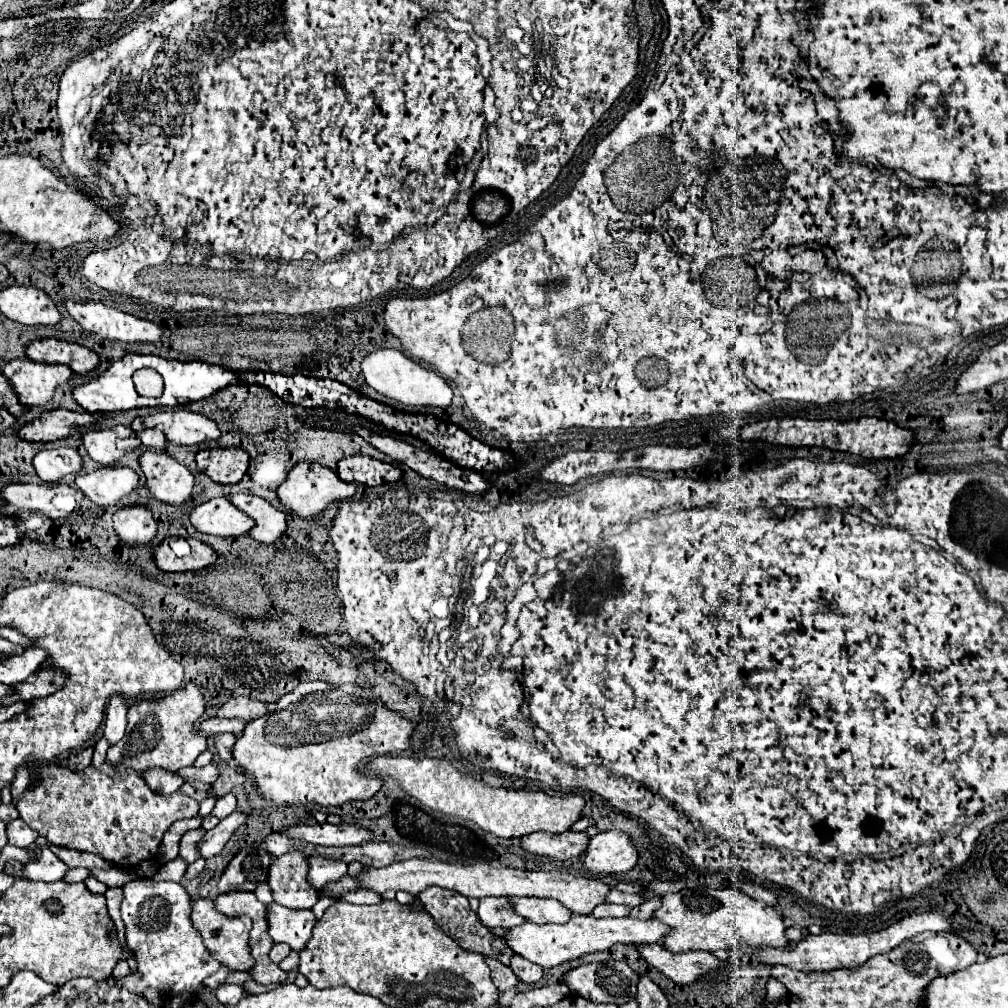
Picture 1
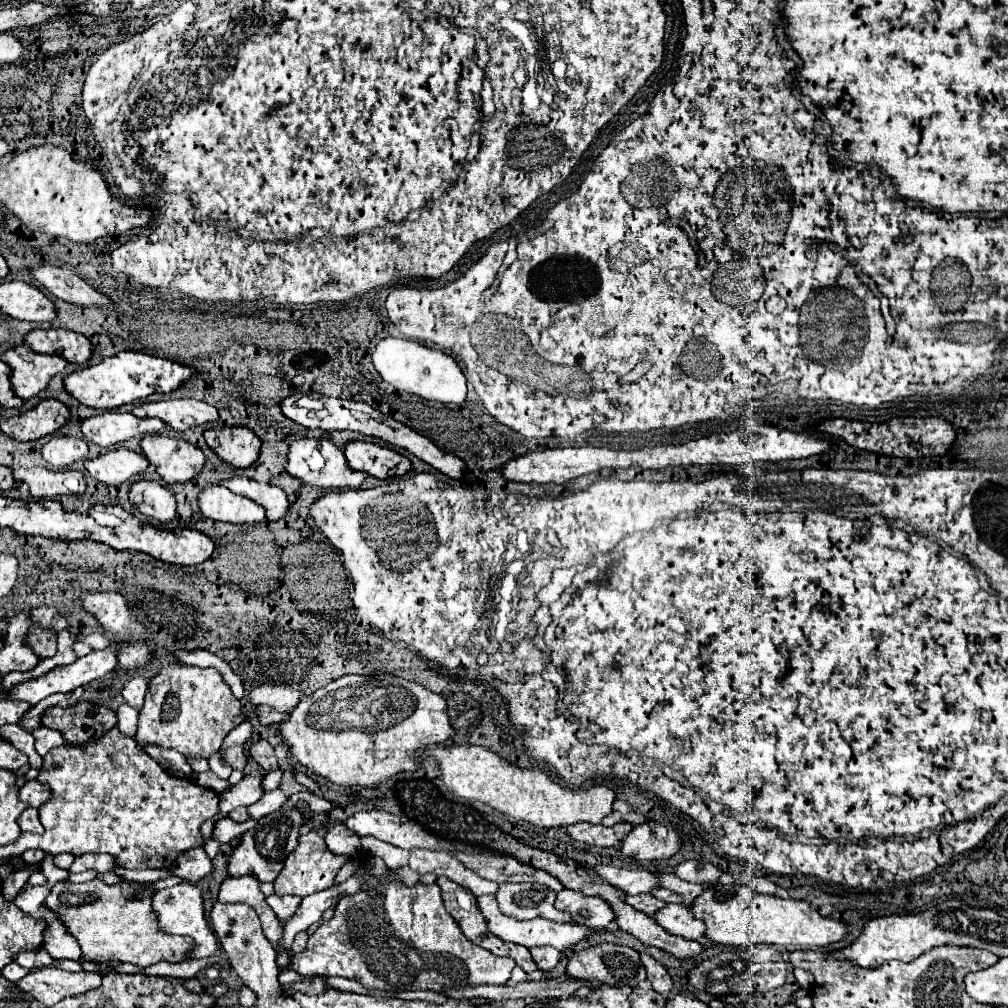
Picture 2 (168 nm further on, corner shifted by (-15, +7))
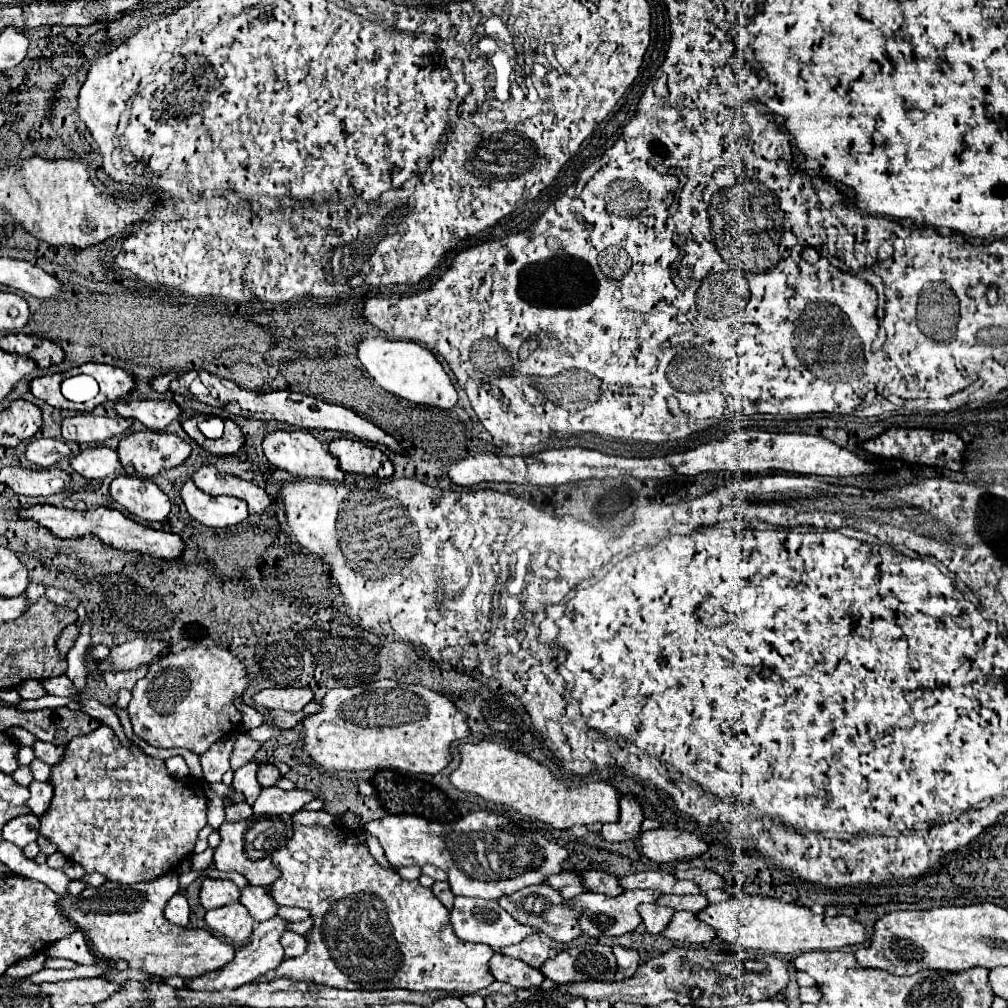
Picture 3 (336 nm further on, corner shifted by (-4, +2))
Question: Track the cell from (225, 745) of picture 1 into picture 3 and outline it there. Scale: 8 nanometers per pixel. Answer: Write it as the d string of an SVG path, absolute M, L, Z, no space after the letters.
M262 764L260 770L258 770L258 782L262 786L276 786L276 782L280 780L280 770L272 764Z

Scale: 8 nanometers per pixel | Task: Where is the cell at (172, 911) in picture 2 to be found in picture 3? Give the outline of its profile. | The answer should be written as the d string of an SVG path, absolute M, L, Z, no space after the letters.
M174 894L166 908L164 908L164 914L166 918L172 922L172 924L178 924L178 926L188 926L188 916L190 916L190 908L188 908L188 902L182 894Z

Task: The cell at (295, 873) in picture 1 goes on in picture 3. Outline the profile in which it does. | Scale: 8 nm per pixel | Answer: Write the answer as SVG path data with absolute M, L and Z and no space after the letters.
M298 826L292 834L292 838L288 840L288 844L278 850L272 860L276 862L276 866L282 870L282 876L272 884L274 888L274 902L278 902L278 906L298 906L298 908L306 908L314 920L314 926L308 930L306 934L306 940L308 940L308 948L302 956L298 958L288 958L284 960L278 968L276 968L276 976L278 978L296 978L296 980L312 980L312 982L320 982L320 984L326 984L326 986L332 986L332 988L346 988L346 990L384 990L384 988L406 988L406 990L420 990L420 992L426 992L426 990L448 990L448 992L466 992L466 994L474 994L474 992L480 992L484 988L488 988L494 978L488 970L488 960L494 956L494 950L490 946L484 946L484 944L474 944L474 942L464 942L460 938L456 938L456 934L452 934L452 926L448 922L448 910L438 902L438 898L432 894L430 888L424 888L420 886L418 880L410 882L410 880L404 880L400 878L400 874L396 870L390 870L390 868L384 868L380 866L368 852L368 846L366 844L360 844L356 840L356 834L352 830L348 830L348 834L344 832L348 828L340 828L340 826L334 826L334 828L322 828L322 826Z

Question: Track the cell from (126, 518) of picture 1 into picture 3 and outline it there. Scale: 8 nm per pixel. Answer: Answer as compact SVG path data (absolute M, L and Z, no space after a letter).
M116 476L110 484L112 498L142 520L164 520L170 512L168 496L148 478Z

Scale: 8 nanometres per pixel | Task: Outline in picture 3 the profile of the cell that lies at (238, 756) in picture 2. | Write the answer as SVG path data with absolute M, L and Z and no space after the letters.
M238 734L234 752L232 752L232 756L230 756L230 766L232 766L232 770L238 770L238 768L244 766L246 762L250 762L260 748L262 748L262 742L252 740L248 734Z

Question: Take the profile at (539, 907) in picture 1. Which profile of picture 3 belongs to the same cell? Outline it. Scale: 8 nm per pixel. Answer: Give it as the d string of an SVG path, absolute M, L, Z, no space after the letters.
M626 890L616 898L610 898L610 896L604 896L604 894L596 894L596 892L586 892L586 894L580 894L580 896L572 898L572 900L568 900L568 902L572 902L572 906L582 910L582 918L580 918L582 932L588 934L588 936L598 938L602 934L622 936L622 934L634 932L638 928L638 924L642 922L638 906L644 904L644 902L654 904L660 896L662 896L662 892L658 892L658 890Z

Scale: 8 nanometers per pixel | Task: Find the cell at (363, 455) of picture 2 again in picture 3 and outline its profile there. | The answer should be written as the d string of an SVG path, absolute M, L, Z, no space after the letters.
M336 438L330 442L328 450L340 460L340 468L344 472L360 472L378 478L390 478L394 474L390 458L362 440Z

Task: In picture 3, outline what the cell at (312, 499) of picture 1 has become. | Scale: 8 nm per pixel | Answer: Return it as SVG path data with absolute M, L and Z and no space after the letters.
M288 428L288 430L272 430L264 436L262 440L262 450L266 454L266 458L290 472L292 476L300 476L300 478L324 478L324 480L332 480L332 482L342 482L344 480L344 472L338 466L338 460L322 448L322 444L306 430L300 428Z

